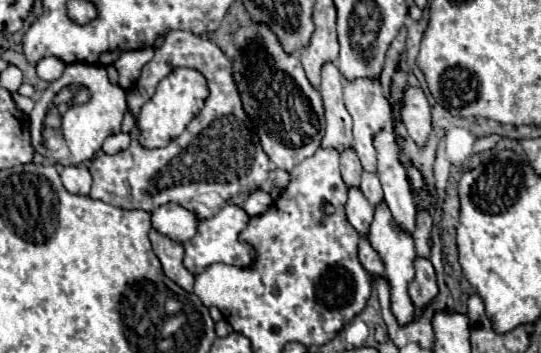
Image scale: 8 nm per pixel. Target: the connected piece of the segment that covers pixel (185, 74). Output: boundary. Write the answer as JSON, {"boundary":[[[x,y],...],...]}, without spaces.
{"boundary":[[[179,67],[179,69],[171,71],[171,75],[167,75],[159,83],[155,95],[141,109],[141,115],[139,115],[139,127],[141,127],[139,141],[141,141],[141,145],[149,147],[149,149],[165,147],[171,139],[181,135],[183,129],[187,127],[187,123],[201,111],[207,95],[209,95],[207,81],[203,79],[203,75],[199,71],[193,71],[187,67]]]}

